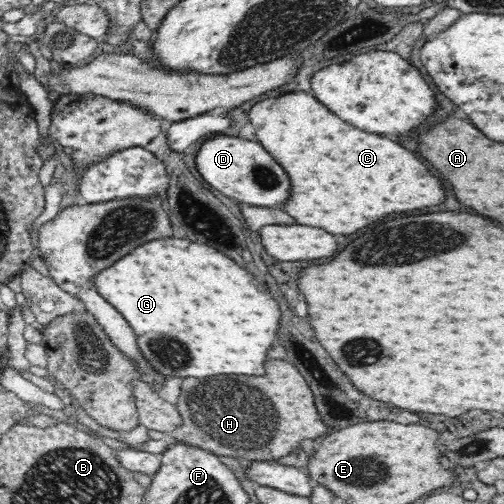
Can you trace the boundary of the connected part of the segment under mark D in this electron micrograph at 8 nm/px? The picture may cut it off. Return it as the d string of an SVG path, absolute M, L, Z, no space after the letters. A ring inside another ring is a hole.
M214 135L206 139L195 158L196 168L200 176L228 196L236 198L240 203L257 207L280 208L289 197L290 180L280 164L258 141L246 140L228 135Z

